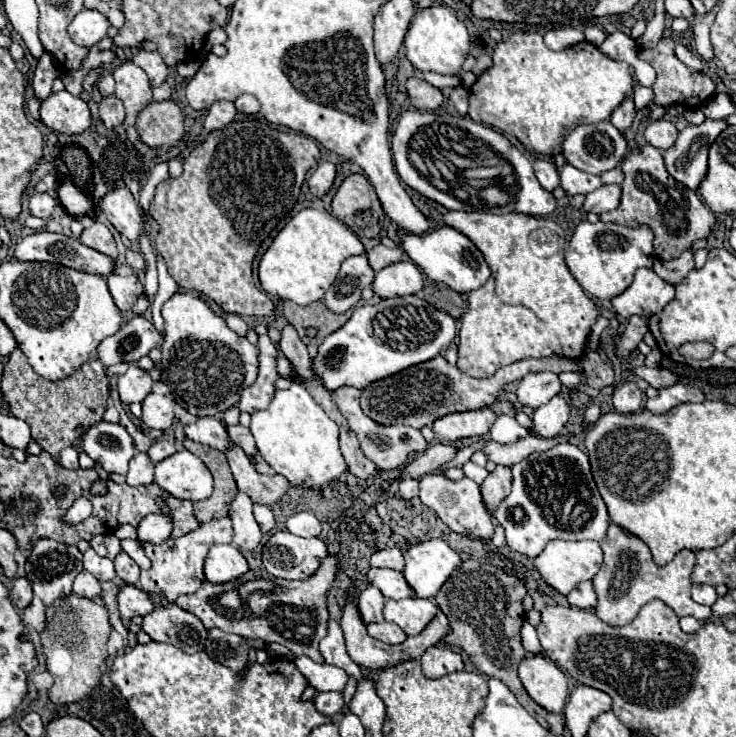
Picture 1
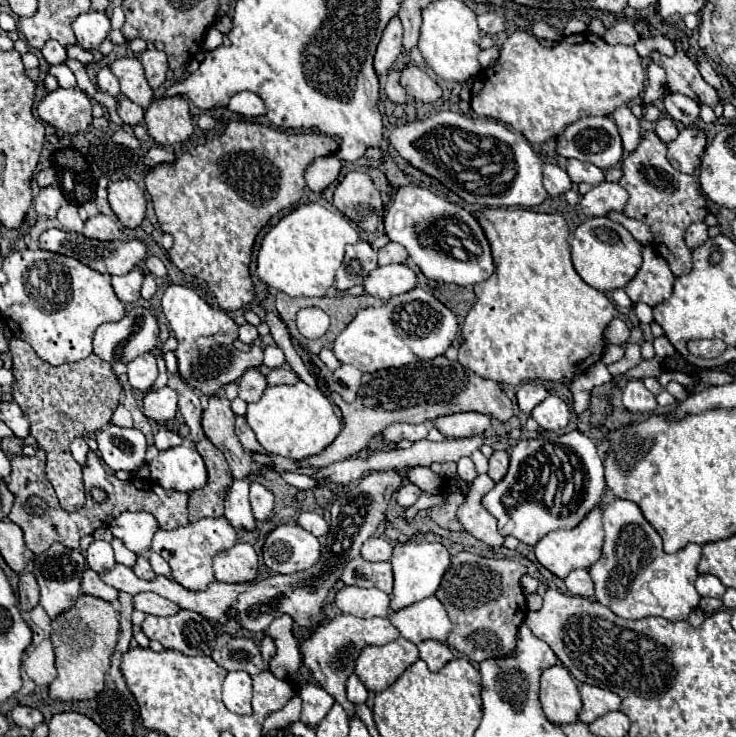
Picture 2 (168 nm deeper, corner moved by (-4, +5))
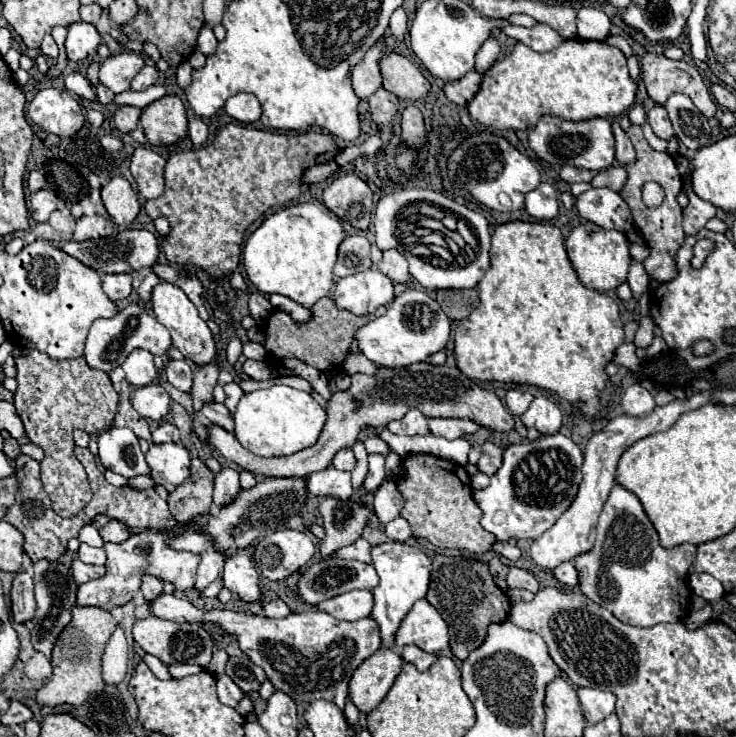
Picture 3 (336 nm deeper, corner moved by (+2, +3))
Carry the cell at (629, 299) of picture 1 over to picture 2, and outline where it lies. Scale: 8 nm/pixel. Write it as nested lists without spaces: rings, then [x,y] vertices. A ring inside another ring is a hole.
[[[644,247],[642,251],[644,263],[638,269],[636,277],[626,285],[626,293],[630,301],[646,303],[650,307],[666,301],[674,289],[674,273],[668,263],[654,251],[654,247]]]

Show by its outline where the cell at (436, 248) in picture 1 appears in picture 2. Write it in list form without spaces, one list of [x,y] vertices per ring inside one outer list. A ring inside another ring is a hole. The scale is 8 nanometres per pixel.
[[[416,185],[400,187],[384,215],[384,225],[390,241],[404,245],[428,279],[468,287],[486,281],[494,273],[488,239],[478,221],[462,207],[440,199],[428,189]]]

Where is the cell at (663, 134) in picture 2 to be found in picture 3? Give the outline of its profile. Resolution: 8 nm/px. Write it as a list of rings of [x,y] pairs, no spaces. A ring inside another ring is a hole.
[[[654,105],[648,115],[646,115],[652,131],[660,137],[660,139],[670,139],[674,135],[672,131],[672,125],[670,125],[670,119],[668,119],[668,111],[662,107],[662,105]]]

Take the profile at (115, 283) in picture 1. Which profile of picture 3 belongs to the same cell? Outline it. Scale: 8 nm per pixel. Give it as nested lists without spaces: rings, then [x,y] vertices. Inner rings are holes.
[[[112,273],[112,275],[102,275],[102,287],[104,293],[112,299],[126,299],[132,291],[132,277],[128,273]]]

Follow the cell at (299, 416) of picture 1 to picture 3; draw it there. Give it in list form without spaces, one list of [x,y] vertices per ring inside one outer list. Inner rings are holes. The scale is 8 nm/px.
[[[272,385],[244,393],[234,413],[234,435],[254,455],[282,457],[292,455],[304,447],[312,447],[320,437],[326,423],[326,411],[306,391],[292,389],[288,385]]]

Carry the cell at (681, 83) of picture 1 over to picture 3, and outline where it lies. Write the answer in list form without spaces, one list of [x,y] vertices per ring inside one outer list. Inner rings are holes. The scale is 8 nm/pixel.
[[[646,53],[640,61],[640,69],[642,69],[642,81],[646,85],[646,91],[648,91],[648,97],[658,103],[658,105],[664,105],[668,101],[668,97],[672,93],[684,93],[688,95],[696,107],[702,111],[702,115],[706,115],[708,119],[714,117],[716,113],[716,103],[712,101],[710,97],[710,91],[704,83],[704,79],[700,77],[698,69],[692,65],[692,63],[686,63],[686,61],[672,61],[668,57],[664,57],[662,54]]]

